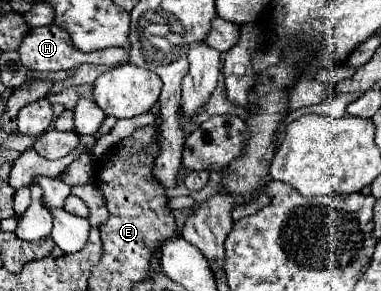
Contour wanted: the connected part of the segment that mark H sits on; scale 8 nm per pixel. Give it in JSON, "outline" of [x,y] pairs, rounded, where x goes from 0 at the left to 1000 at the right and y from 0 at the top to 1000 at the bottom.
{"outline":[[[115,86],[115,93],[79,100],[79,113],[58,141],[47,182],[52,182],[58,223],[73,230],[73,237],[84,237],[84,244],[157,244],[157,237],[173,244],[173,237],[194,237],[194,230],[205,230],[215,216],[247,216],[247,223],[299,230],[299,223],[315,223],[315,216],[336,210],[336,175],[325,175],[320,165],[294,162],[236,182],[210,175],[184,141],[184,120],[173,120],[168,100],[152,93],[152,86]]]}

